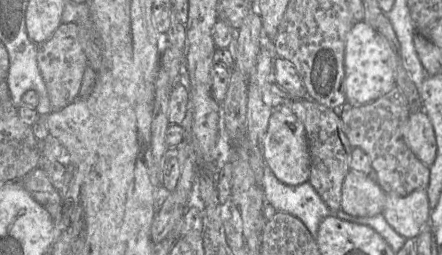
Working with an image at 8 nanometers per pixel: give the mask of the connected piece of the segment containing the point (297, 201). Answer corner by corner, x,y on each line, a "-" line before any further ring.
267,164
264,166
262,188
264,191
265,202
271,204
278,212
286,212
300,219
314,239
317,236
321,221
327,216
336,215
336,213
333,213
328,208
309,181
297,186
286,185
277,179

